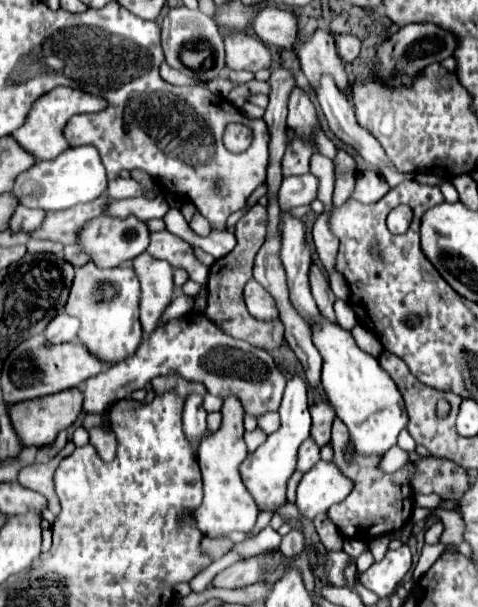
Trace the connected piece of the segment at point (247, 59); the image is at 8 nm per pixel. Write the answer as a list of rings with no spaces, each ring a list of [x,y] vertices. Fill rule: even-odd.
[[[230,32],[224,38],[224,46],[226,46],[226,66],[230,70],[258,72],[262,68],[270,68],[272,64],[268,46],[250,34]]]

